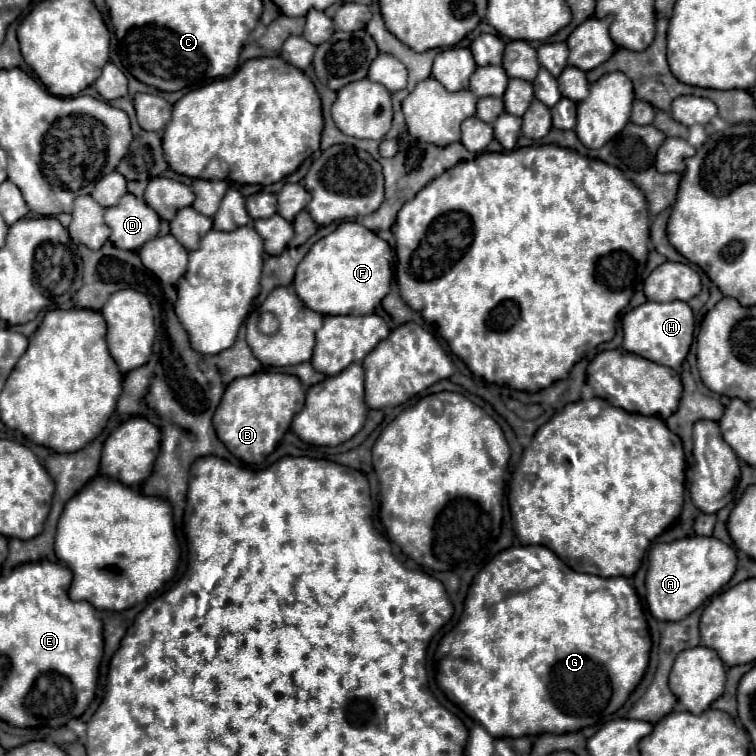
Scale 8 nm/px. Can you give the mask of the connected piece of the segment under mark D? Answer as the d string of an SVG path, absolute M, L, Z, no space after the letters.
M131 193L105 209L105 223L111 227L109 241L125 251L139 251L149 239L155 239L159 221L159 215Z

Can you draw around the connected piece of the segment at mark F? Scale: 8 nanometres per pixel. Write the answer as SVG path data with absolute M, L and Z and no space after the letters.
M357 221L341 223L333 233L319 239L297 265L293 289L303 305L321 315L369 315L389 293L391 249L387 241Z

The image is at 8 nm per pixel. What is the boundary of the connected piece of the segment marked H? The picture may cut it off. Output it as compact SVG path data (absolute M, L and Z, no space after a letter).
M647 301L623 315L623 349L635 355L641 355L649 361L667 365L671 369L681 367L681 363L687 357L687 351L693 341L693 329L695 319L691 313L691 307L685 301L671 301L671 303L655 303Z

